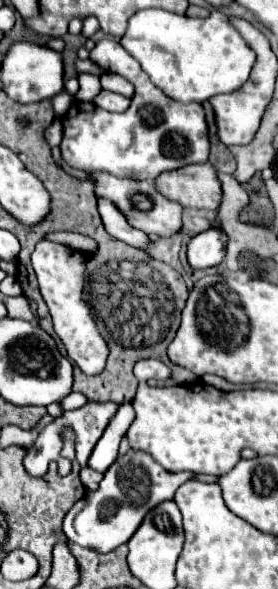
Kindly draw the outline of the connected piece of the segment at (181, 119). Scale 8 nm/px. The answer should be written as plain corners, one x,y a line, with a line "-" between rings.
101,40
91,50
91,60
105,72
119,72
135,86
131,106
123,114
101,110
93,104
73,102
63,118
63,160
83,172
107,170
115,176
135,176
139,180
155,180
165,170
177,170
187,164
207,162
209,128
201,104
183,104
169,98
143,72
133,56
115,40

